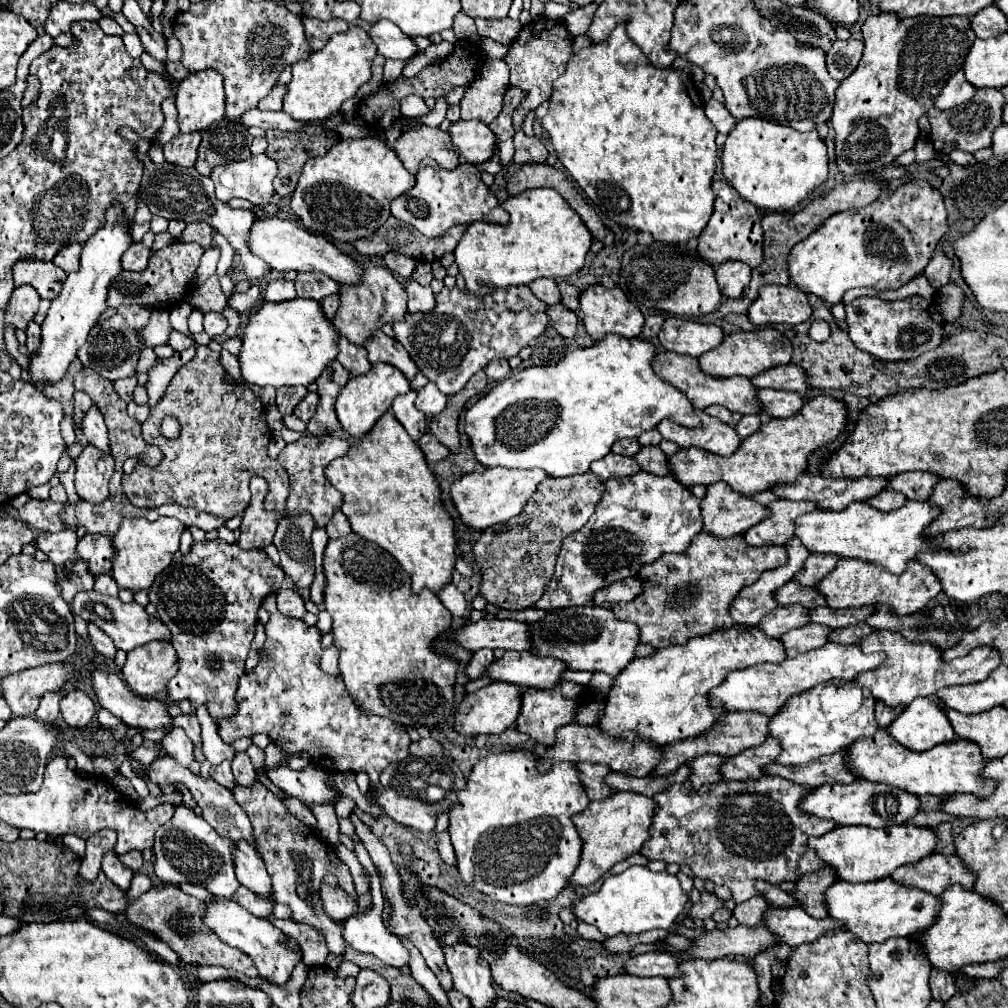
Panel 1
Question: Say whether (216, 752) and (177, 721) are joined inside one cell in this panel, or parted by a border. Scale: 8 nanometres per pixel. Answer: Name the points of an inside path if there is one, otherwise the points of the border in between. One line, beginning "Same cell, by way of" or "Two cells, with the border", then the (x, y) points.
Two cells, with the border (195, 711), (196, 716), (198, 717), (198, 720), (201, 724), (201, 749), (205, 759)

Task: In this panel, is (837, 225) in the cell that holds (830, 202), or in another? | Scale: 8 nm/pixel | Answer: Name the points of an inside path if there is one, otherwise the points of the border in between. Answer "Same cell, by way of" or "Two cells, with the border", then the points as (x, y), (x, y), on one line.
Two cells, with the border (801, 241), (811, 236), (812, 232), (816, 231), (816, 228), (819, 228), (826, 220), (835, 216), (838, 212), (865, 208), (872, 204), (872, 202)

